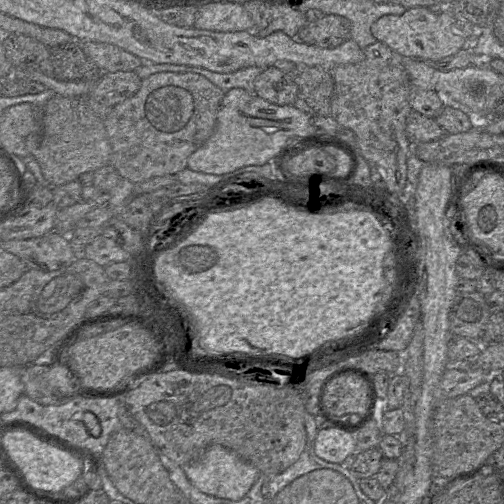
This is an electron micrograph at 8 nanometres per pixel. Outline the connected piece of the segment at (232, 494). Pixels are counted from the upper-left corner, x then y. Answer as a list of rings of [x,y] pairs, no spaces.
[[[211,444],[198,459],[183,466],[189,481],[201,492],[213,497],[240,500],[260,475],[260,471],[235,452],[220,445]]]

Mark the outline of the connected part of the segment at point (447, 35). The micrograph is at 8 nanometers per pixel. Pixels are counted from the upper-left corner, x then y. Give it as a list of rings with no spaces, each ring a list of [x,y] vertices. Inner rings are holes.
[[[417,6],[406,9],[401,15],[390,14],[381,16],[372,24],[371,33],[378,42],[385,44],[404,58],[418,57],[430,60],[440,60],[466,48],[468,39],[457,36],[451,31],[451,25],[454,21],[455,19],[448,13],[434,14],[428,7]]]

